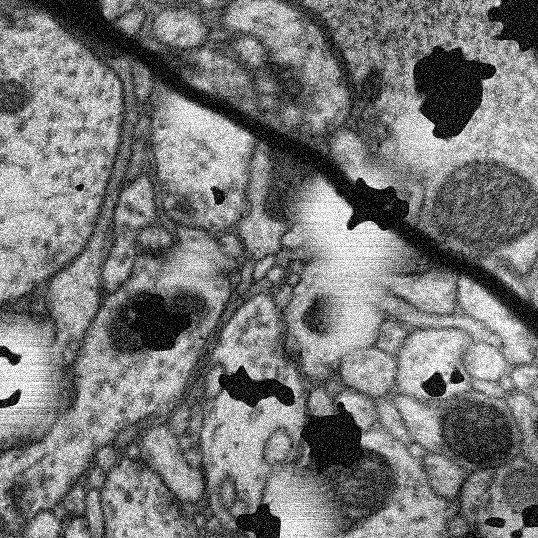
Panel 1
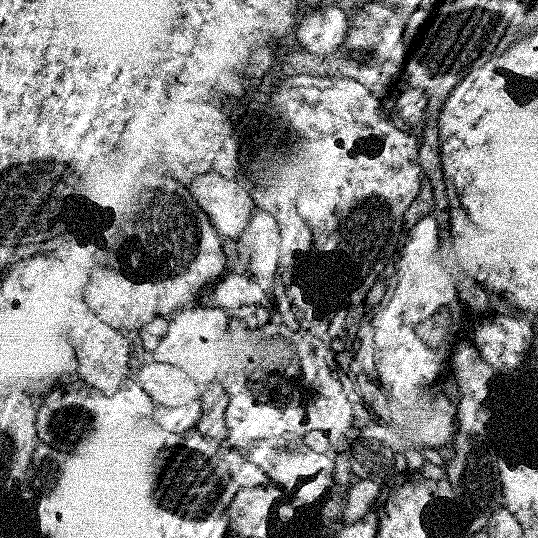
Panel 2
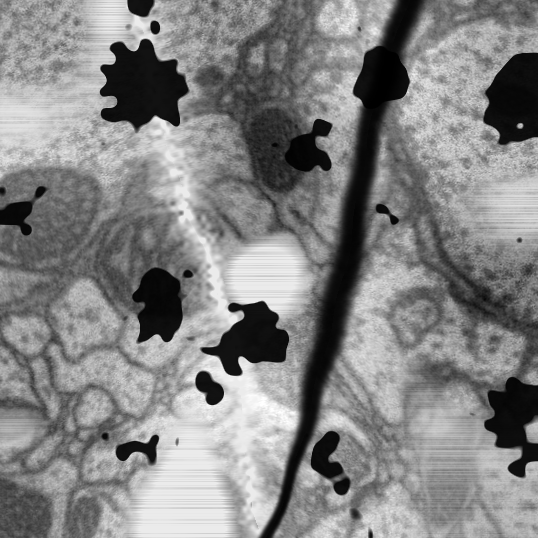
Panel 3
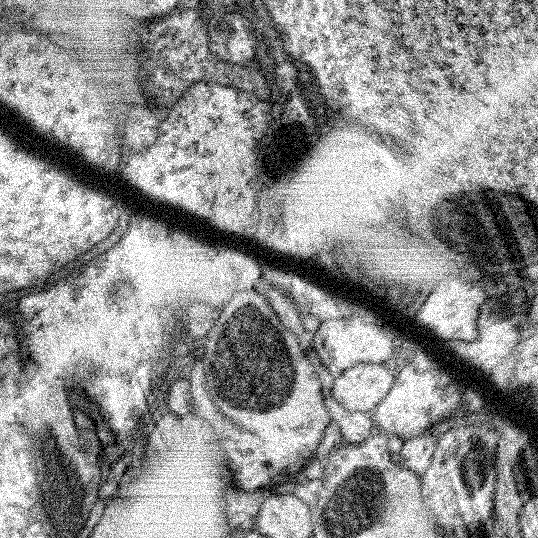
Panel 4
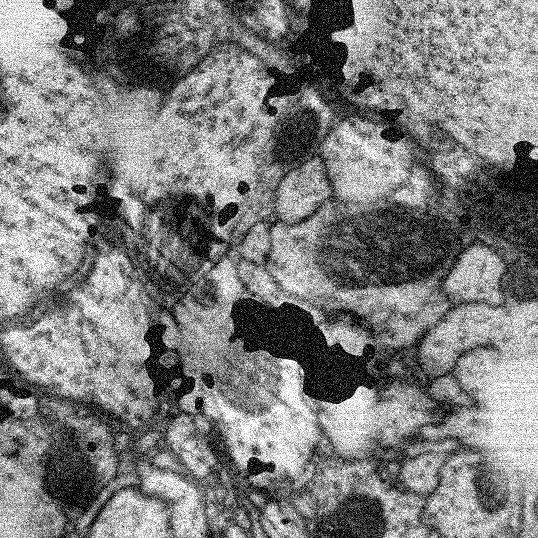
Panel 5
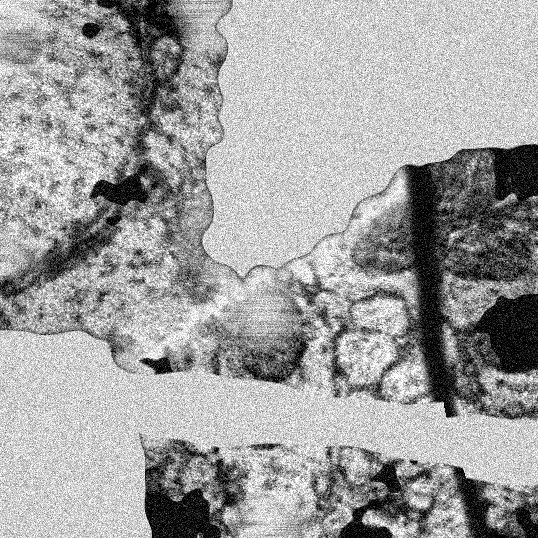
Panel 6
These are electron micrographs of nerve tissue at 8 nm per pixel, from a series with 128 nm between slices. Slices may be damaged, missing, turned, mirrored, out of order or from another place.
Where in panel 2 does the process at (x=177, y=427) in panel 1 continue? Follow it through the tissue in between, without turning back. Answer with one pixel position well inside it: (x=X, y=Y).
(x=362, y=416)

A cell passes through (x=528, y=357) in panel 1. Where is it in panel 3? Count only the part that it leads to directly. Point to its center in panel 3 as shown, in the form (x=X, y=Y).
(x=85, y=318)

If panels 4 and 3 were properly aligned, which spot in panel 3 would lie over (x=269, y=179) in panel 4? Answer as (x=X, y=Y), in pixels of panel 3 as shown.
(x=294, y=174)

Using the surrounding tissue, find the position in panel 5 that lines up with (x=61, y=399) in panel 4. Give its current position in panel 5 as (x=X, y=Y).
(x=78, y=400)

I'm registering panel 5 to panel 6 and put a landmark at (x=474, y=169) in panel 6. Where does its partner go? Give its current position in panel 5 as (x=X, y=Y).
(x=536, y=198)

